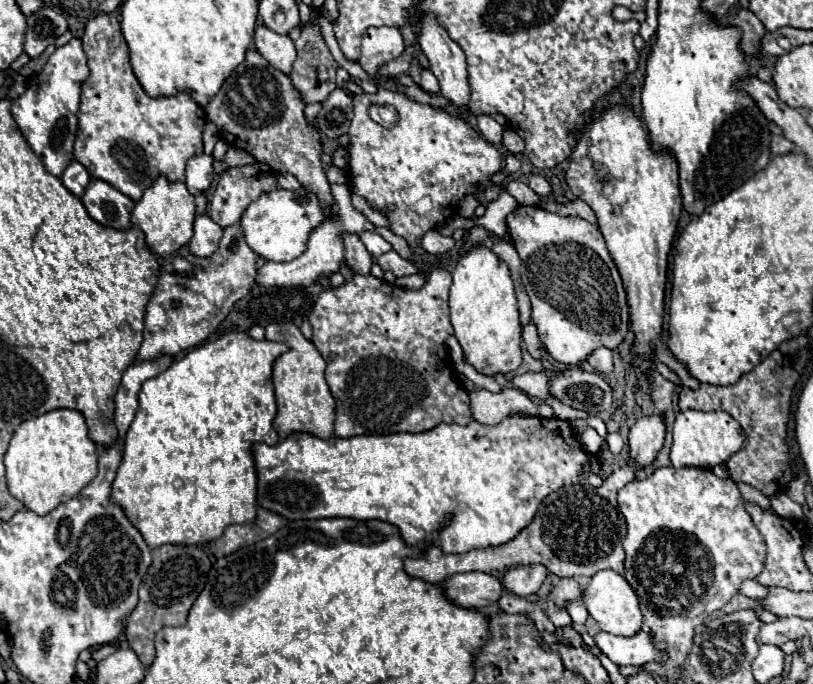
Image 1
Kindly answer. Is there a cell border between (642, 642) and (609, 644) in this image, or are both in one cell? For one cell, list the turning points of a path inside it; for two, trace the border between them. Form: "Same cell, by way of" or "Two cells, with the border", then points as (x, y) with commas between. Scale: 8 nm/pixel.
Same cell, by way of (631, 650), (609, 649)

